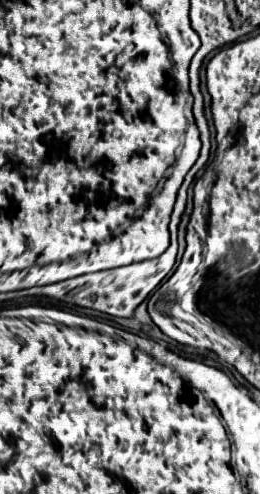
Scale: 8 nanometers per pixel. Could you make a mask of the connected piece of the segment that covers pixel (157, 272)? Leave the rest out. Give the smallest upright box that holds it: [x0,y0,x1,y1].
[29,160,205,318]

